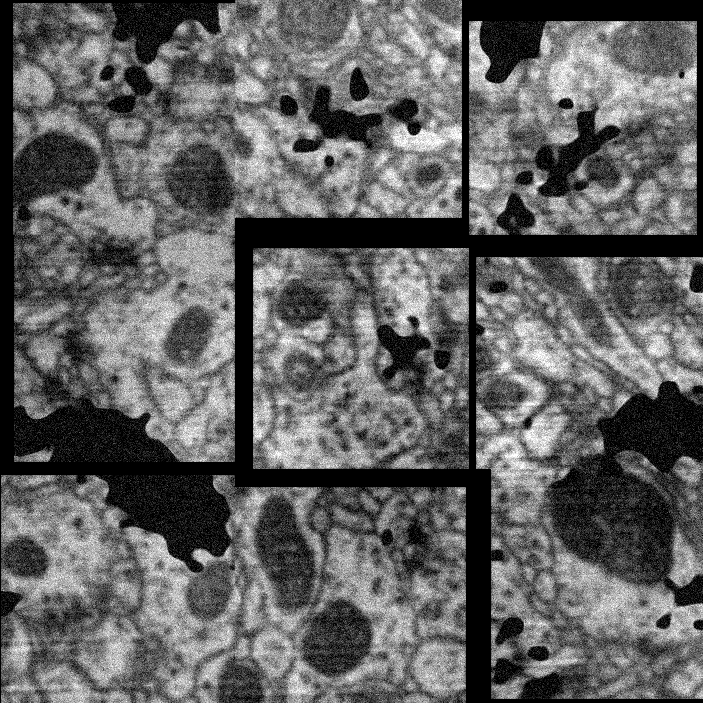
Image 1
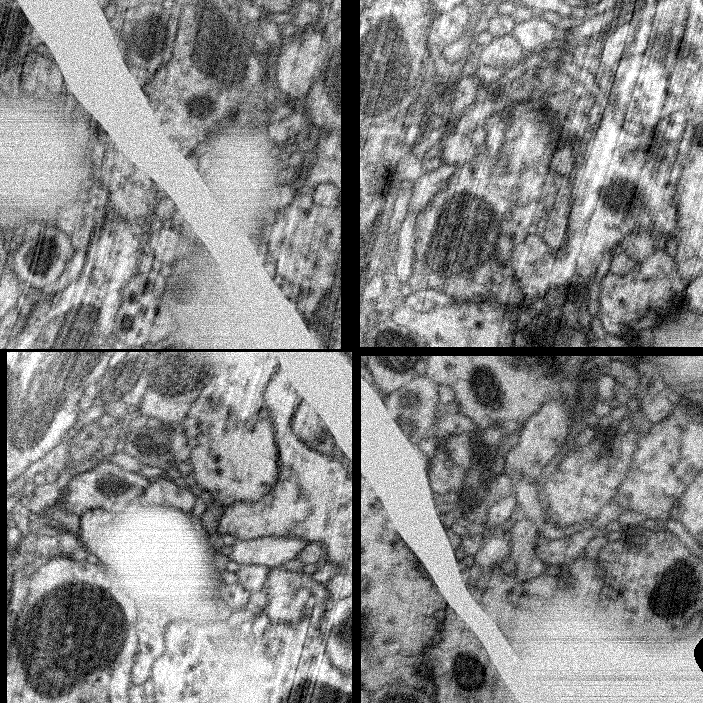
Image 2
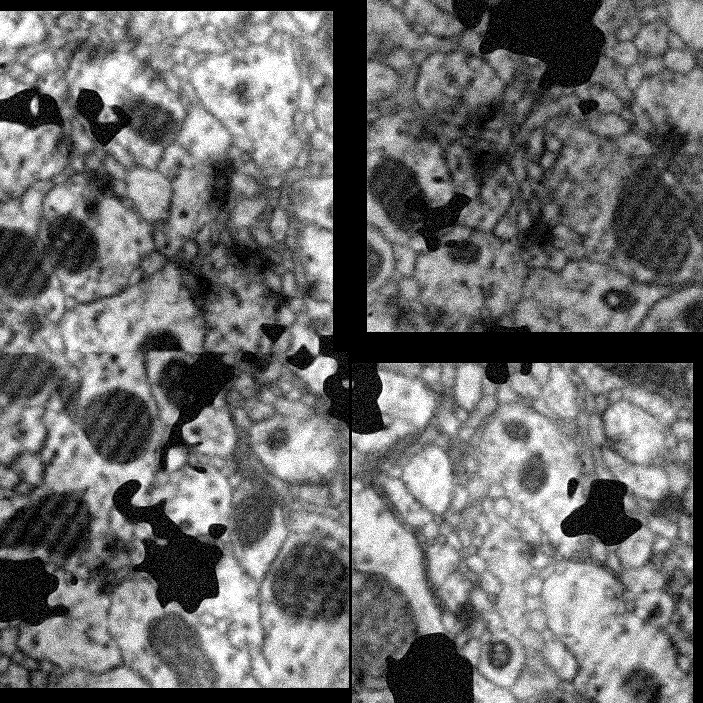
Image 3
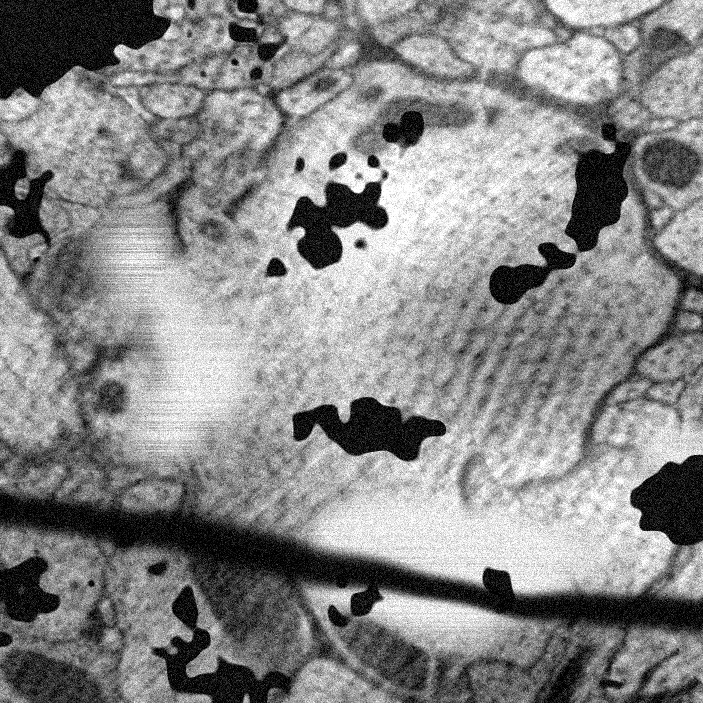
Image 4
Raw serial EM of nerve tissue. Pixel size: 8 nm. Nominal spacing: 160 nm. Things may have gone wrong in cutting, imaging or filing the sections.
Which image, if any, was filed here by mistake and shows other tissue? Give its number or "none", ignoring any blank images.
4

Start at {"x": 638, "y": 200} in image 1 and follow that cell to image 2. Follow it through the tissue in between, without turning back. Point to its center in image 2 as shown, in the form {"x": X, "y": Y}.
{"x": 3, "y": 300}

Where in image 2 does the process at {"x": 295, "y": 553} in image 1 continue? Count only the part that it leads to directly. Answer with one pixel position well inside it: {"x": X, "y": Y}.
{"x": 378, "y": 637}

